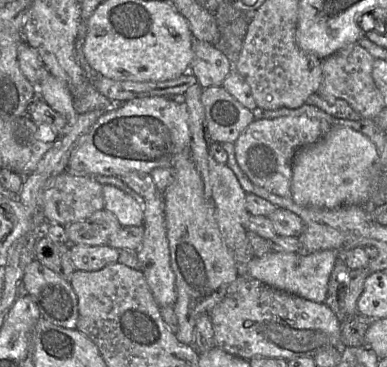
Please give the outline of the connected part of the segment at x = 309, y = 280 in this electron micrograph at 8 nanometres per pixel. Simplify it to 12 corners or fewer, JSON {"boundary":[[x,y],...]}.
{"boundary":[[271,251],[248,274],[306,300],[324,303],[340,252]]}

